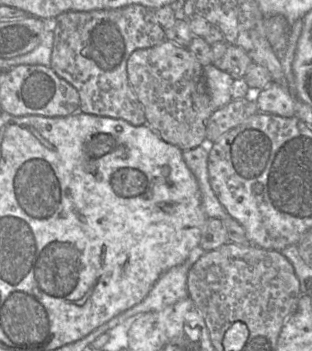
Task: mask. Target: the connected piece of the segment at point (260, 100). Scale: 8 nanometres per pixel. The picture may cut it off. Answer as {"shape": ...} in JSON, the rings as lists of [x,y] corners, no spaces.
{"shape":[[[271,82],[262,90],[251,90],[245,98],[255,101],[259,112],[271,113],[281,117],[295,116],[295,96],[288,88]]]}

